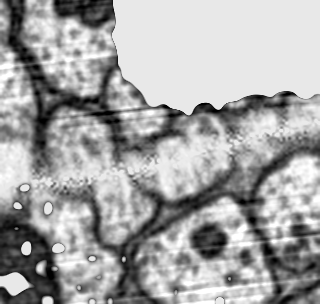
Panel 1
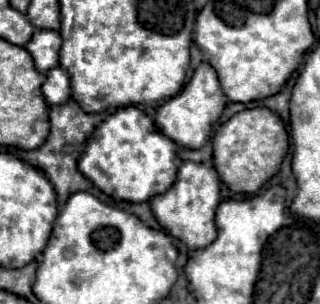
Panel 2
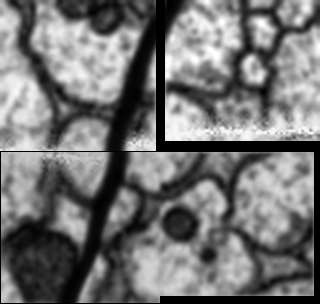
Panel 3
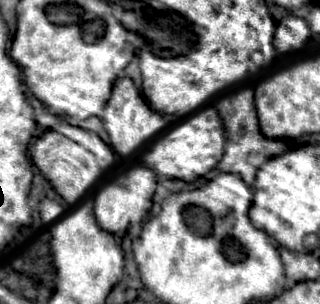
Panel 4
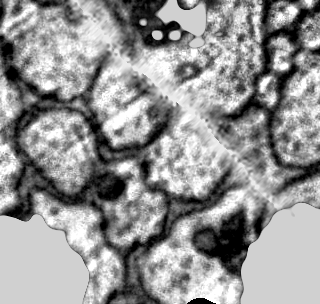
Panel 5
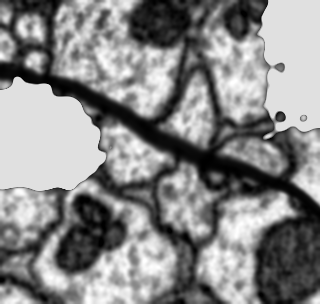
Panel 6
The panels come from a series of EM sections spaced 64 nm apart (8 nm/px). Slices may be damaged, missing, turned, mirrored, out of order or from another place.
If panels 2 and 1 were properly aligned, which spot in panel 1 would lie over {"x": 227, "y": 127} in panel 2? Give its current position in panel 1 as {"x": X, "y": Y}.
{"x": 101, "y": 126}

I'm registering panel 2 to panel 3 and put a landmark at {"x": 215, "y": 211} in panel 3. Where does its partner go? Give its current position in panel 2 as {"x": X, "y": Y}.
{"x": 72, "y": 225}

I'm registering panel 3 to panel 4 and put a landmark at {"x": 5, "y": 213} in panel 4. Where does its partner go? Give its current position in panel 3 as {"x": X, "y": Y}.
{"x": 16, "y": 208}

